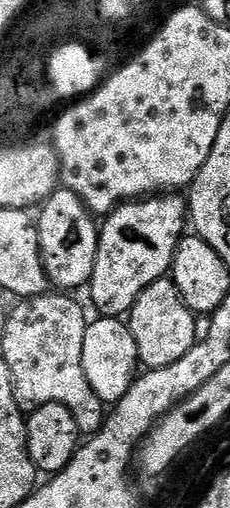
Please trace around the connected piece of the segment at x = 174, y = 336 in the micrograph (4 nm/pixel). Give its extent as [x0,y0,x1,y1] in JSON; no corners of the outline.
[129,277,197,370]

